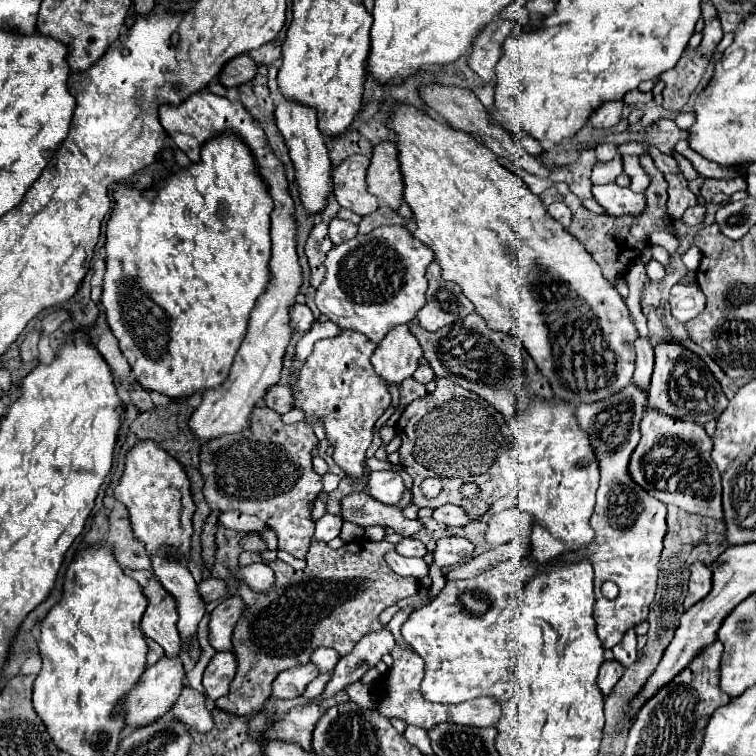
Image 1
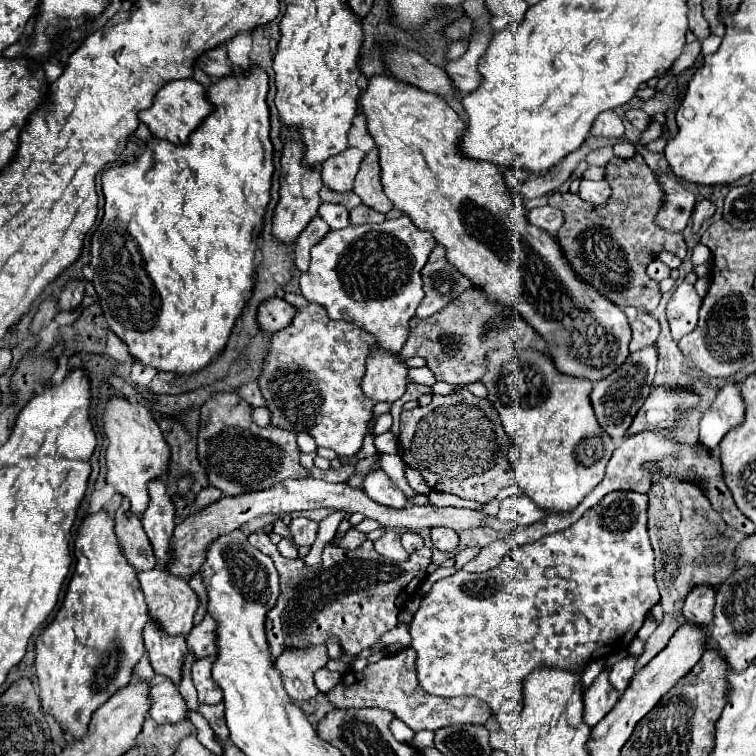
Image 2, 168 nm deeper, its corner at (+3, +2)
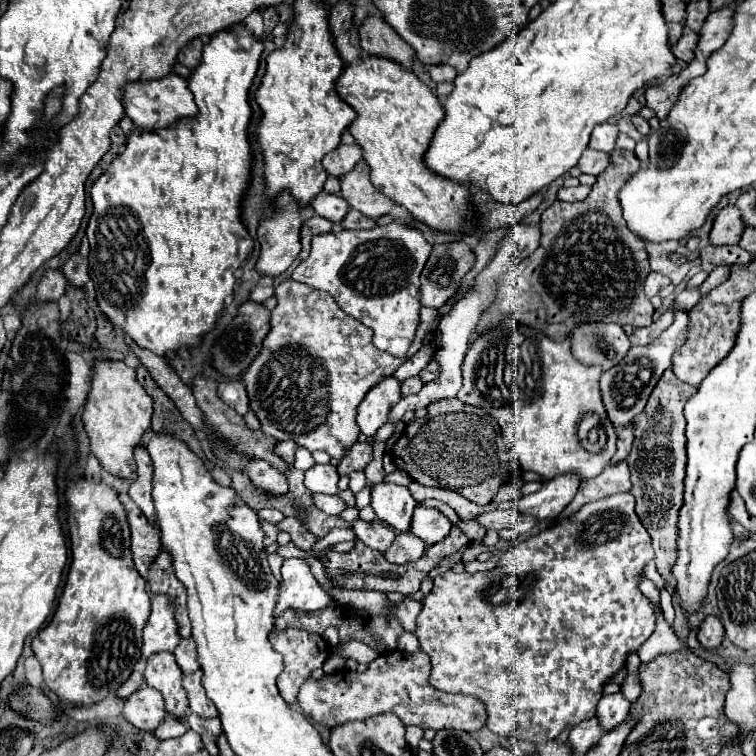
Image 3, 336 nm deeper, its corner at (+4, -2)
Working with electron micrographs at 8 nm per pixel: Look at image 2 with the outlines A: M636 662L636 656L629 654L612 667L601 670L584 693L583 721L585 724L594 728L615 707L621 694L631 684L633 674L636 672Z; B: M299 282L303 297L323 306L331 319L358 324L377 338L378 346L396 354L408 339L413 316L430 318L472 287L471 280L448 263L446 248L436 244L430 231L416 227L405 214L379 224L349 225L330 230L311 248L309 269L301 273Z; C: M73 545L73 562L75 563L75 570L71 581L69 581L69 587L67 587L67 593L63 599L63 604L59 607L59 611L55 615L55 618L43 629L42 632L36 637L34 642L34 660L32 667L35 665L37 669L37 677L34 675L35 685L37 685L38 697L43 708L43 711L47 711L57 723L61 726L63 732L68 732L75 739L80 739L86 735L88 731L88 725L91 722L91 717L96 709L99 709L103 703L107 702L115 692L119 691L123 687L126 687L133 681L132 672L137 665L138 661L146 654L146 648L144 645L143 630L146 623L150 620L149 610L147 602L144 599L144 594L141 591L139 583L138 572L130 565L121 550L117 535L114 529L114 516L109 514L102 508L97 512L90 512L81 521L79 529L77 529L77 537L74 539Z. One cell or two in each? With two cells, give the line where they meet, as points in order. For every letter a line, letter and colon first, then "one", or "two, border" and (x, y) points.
A: two, border (609, 667), (608, 682), (620, 694)
B: two, border (436, 244), (428, 254), (426, 262), (420, 270), (423, 295), (416, 306), (416, 315)
C: one

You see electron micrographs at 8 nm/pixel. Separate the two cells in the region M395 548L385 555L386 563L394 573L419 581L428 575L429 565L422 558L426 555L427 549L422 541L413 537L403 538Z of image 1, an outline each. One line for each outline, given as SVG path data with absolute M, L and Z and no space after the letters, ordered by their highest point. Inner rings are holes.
M413 537L403 538L403 541L397 543L395 548L395 551L404 557L422 558L427 553L424 543Z
M395 550L385 555L386 563L397 575L421 580L429 573L429 565L423 558L404 557Z

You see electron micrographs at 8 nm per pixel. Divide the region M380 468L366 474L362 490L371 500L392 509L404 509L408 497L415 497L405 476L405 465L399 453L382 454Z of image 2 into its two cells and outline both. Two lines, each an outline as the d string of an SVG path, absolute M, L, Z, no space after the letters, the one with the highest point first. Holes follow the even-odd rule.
M399 453L394 454L382 454L381 459L379 460L380 469L386 473L387 477L403 491L404 495L407 497L415 497L416 492L411 489L409 483L407 482L405 476L405 465L401 459Z
M380 468L366 474L362 490L373 502L385 505L385 507L404 509L407 503L408 497Z

